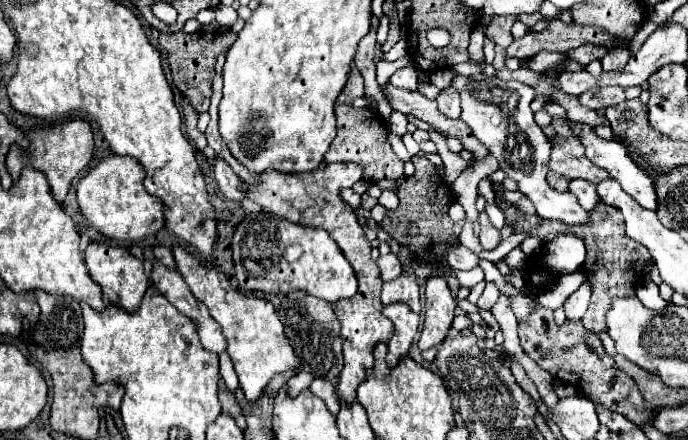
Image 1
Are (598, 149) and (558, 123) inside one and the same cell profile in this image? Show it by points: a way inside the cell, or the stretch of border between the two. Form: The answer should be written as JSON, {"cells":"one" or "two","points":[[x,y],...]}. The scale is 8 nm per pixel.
{"cells":"two","points":[[571,123],[573,131],[580,135],[586,147],[586,156],[596,166],[606,170],[610,177]]}

